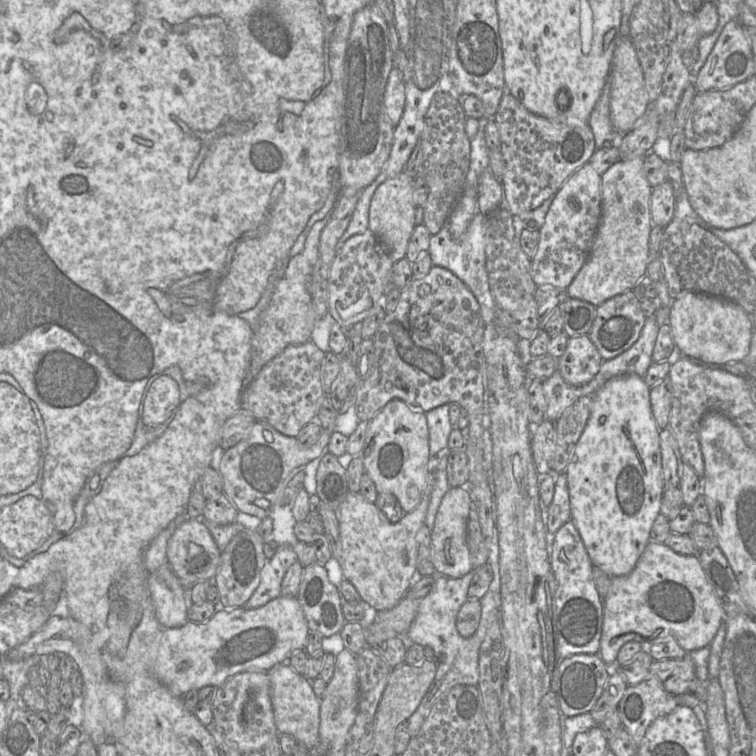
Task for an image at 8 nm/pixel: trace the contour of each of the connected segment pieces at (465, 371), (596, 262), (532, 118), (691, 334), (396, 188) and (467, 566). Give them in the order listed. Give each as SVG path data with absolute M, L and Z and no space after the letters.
M432 266L421 279L413 279L401 289L396 308L385 315L372 337L373 372L367 379L357 379L355 408L358 419L370 422L389 401L400 399L418 412L428 412L443 404L457 403L467 412L469 424L461 430L469 461L468 484L472 487L487 481L484 461L484 375L483 336L486 324L480 305L470 289L448 269Z
M644 157L618 160L601 175L601 217L590 254L567 288L570 298L599 306L606 300L632 291L646 275L650 261L649 237L652 187L644 173Z
M507 90L493 117L500 133L505 170L500 180L505 207L513 216L533 211L554 196L569 176L597 149L588 123L566 125L530 112Z
M688 292L674 299L670 306L669 324L677 353L707 365L724 365L746 361L754 331L751 315L727 299Z
M404 171L387 179L376 189L370 204L368 229L386 246L393 262L405 258L415 227L414 180Z
M451 487L439 506L434 528L431 531L432 561L437 573L451 578L460 578L473 570L467 543L467 527L472 498L466 487Z

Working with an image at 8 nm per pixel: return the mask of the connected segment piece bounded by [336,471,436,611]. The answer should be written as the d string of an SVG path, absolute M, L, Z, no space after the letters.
M428 471L428 483L420 504L396 523L390 523L380 517L376 505L369 502L360 492L348 492L336 510L341 539L340 565L344 578L355 586L362 600L377 611L395 607L419 575L416 535L425 524L435 481L436 473Z

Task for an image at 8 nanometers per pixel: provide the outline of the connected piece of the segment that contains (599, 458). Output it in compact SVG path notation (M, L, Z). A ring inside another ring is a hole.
M625 374L616 376L608 380L594 395L591 415L586 427L581 434L571 457L571 460L565 470L568 481L571 520L573 521L581 539L585 545L593 567L597 567L605 572L609 577L624 576L629 574L636 566L647 543L650 541L650 530L656 516L660 513L660 503L664 492L662 479L662 464L660 450L660 429L653 416L650 403L650 387L644 381L643 377L636 374Z

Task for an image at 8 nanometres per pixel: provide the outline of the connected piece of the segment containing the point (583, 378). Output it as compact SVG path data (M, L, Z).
M589 335L570 337L565 352L558 359L560 375L573 386L592 380L600 370L602 357Z

